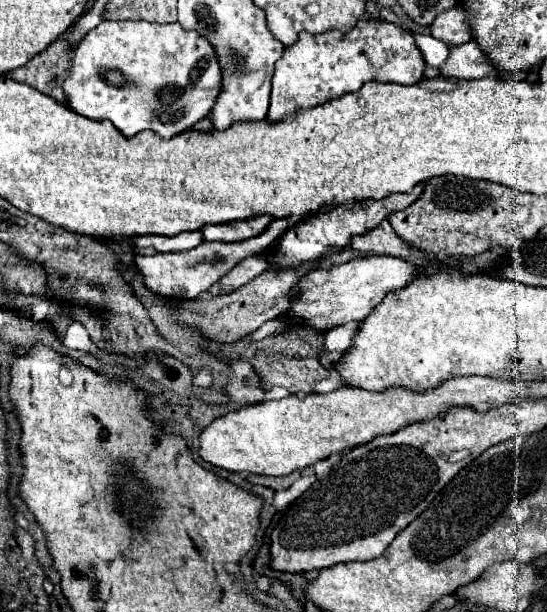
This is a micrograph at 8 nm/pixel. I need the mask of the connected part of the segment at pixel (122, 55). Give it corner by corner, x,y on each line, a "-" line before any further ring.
103,21
79,43
63,89
69,97
69,107
79,115
97,121
107,119
127,137
135,137
149,129
157,137
169,139
191,129
191,125
209,115
213,101
221,91
221,69
207,39
197,31
185,31
179,23

